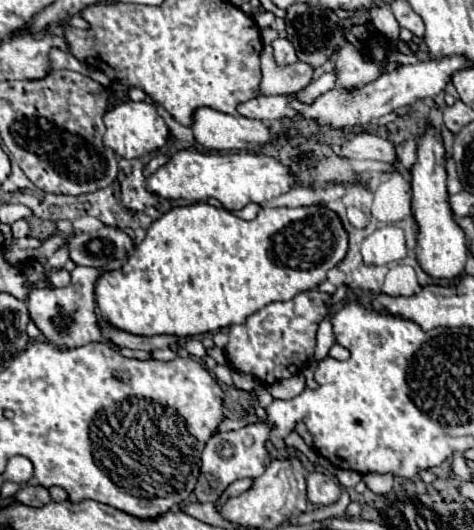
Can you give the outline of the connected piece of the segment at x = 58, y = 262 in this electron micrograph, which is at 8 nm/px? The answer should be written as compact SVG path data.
M64 242L64 248L58 248L56 252L54 252L54 256L44 264L44 268L48 270L48 272L54 272L54 270L58 270L58 268L62 268L66 262L68 262L68 242Z

